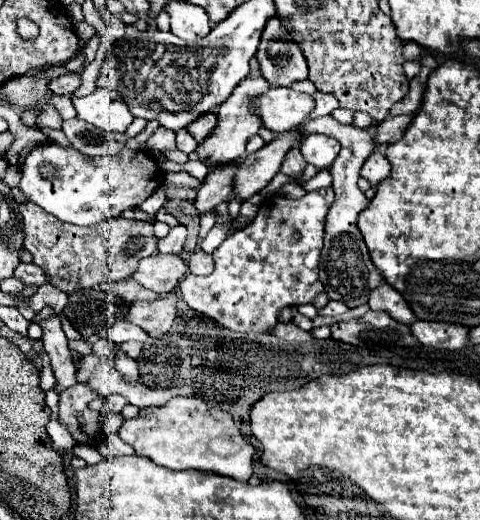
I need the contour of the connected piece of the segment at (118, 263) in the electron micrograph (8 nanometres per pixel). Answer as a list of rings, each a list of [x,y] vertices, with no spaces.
[[[22,202],[20,212],[24,222],[24,248],[32,254],[32,262],[44,270],[48,282],[66,294],[96,288],[102,282],[126,280],[138,268],[140,258],[158,252],[156,236],[148,222],[118,216],[96,226],[82,228],[54,218],[34,202]]]

